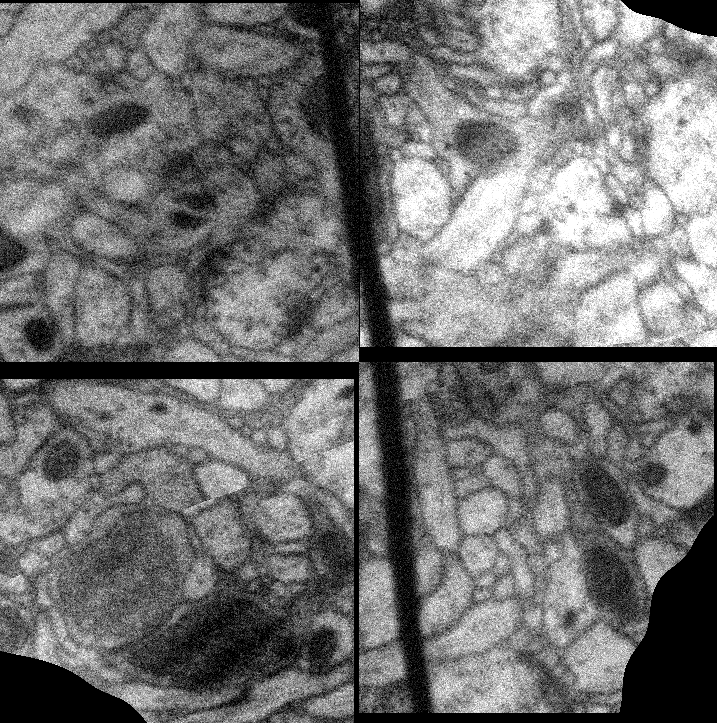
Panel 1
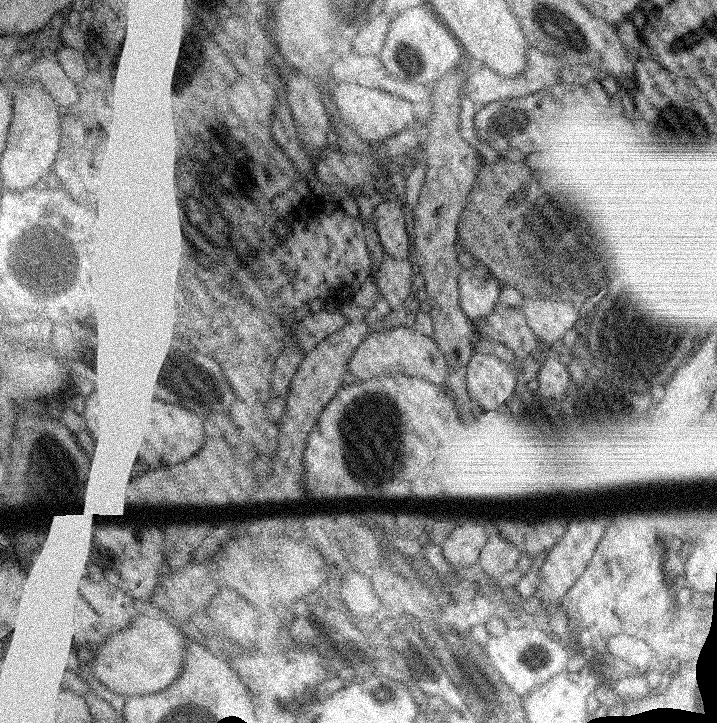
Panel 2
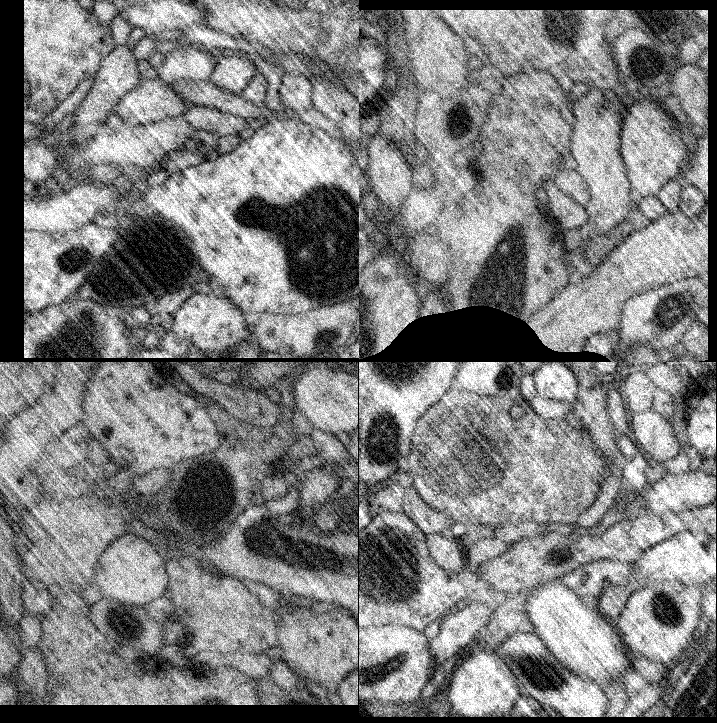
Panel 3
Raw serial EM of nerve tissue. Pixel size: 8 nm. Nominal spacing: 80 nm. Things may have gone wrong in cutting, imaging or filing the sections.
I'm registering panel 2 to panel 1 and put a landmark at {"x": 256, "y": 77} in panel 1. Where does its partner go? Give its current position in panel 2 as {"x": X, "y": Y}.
{"x": 40, "y": 174}

